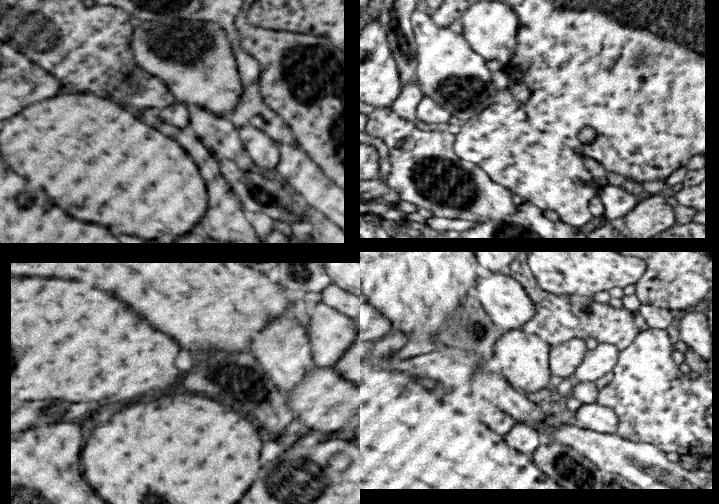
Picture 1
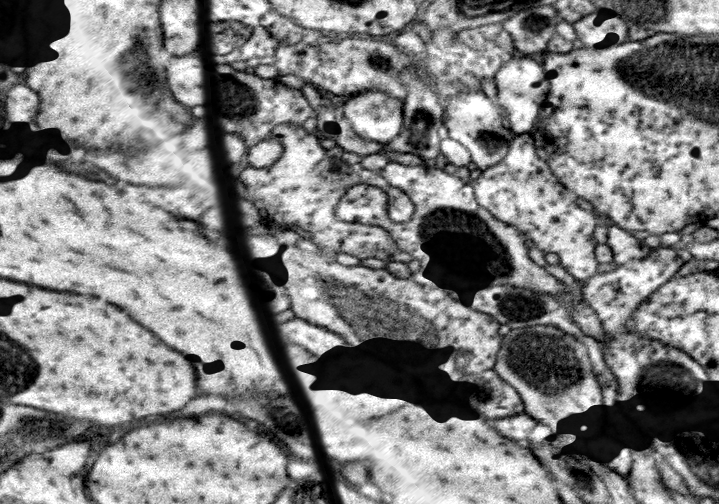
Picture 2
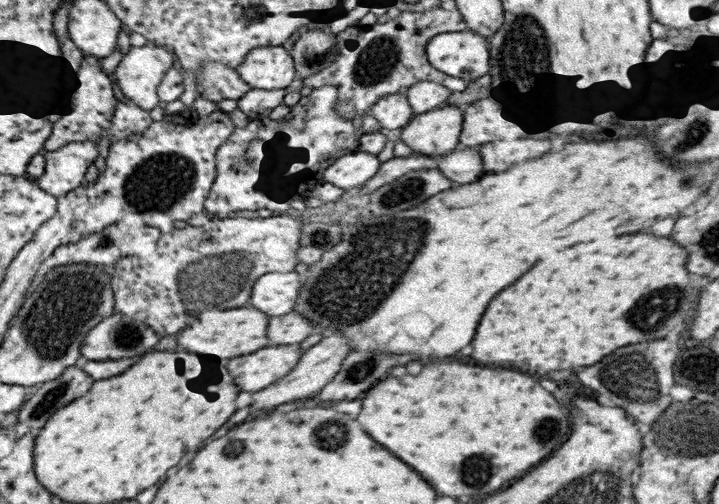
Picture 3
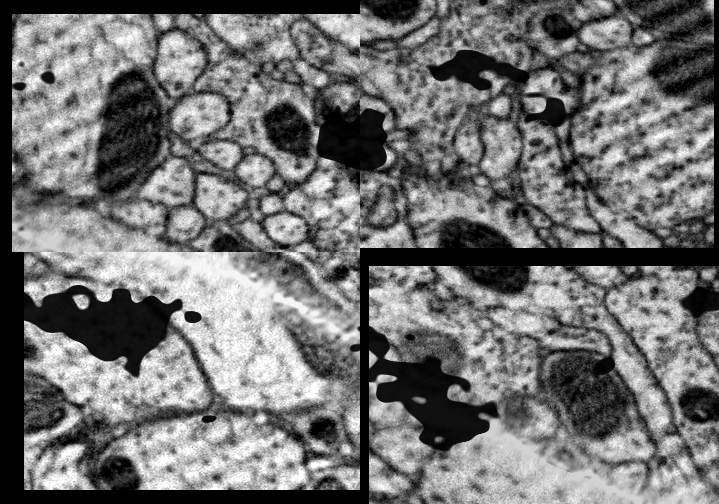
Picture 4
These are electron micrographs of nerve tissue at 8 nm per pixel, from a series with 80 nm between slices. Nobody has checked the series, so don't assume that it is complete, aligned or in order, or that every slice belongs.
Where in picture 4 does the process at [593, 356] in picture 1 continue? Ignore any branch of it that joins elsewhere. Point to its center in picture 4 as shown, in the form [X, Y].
[254, 171]

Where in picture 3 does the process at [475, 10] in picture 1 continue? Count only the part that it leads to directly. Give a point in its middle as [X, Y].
[94, 26]

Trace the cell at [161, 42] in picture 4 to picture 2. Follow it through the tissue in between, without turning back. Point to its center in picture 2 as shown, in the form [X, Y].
[185, 26]

